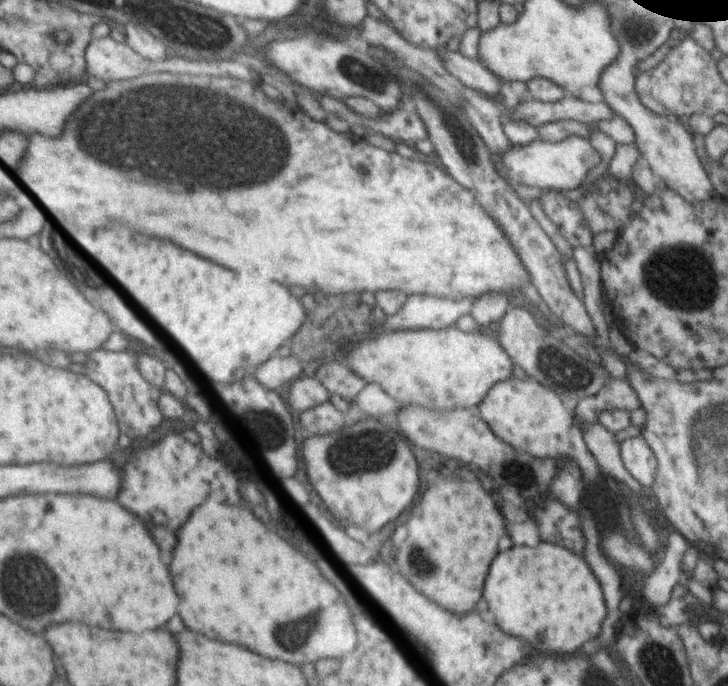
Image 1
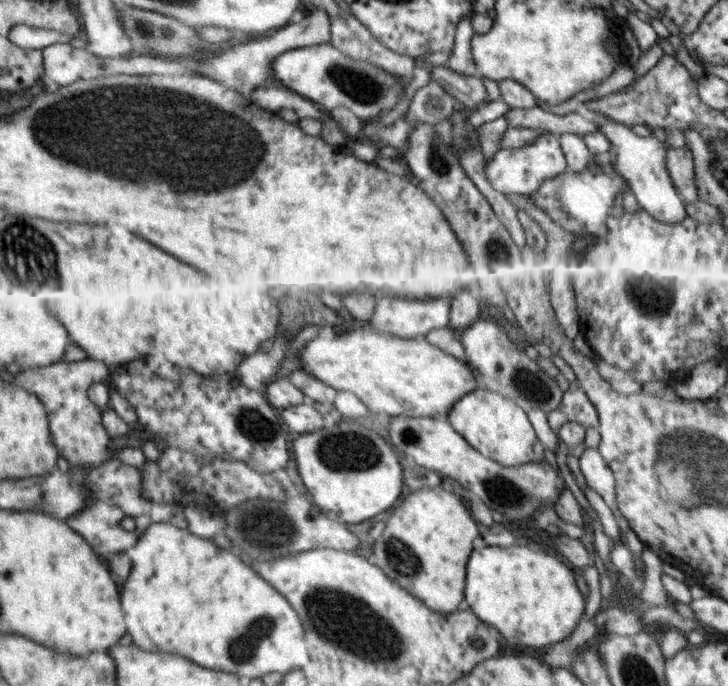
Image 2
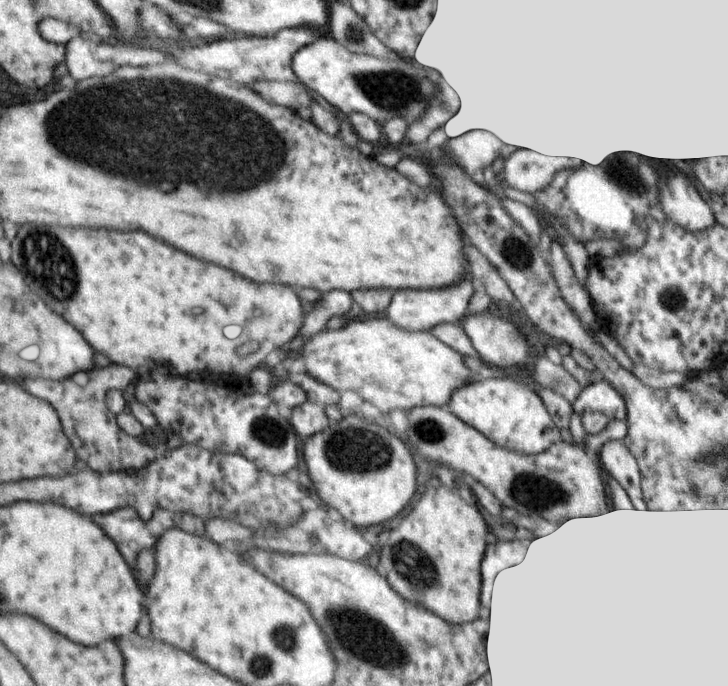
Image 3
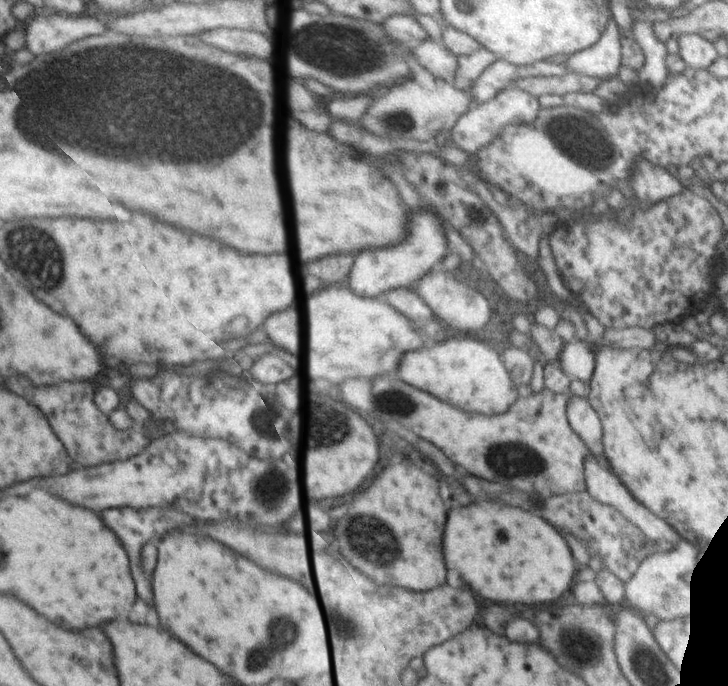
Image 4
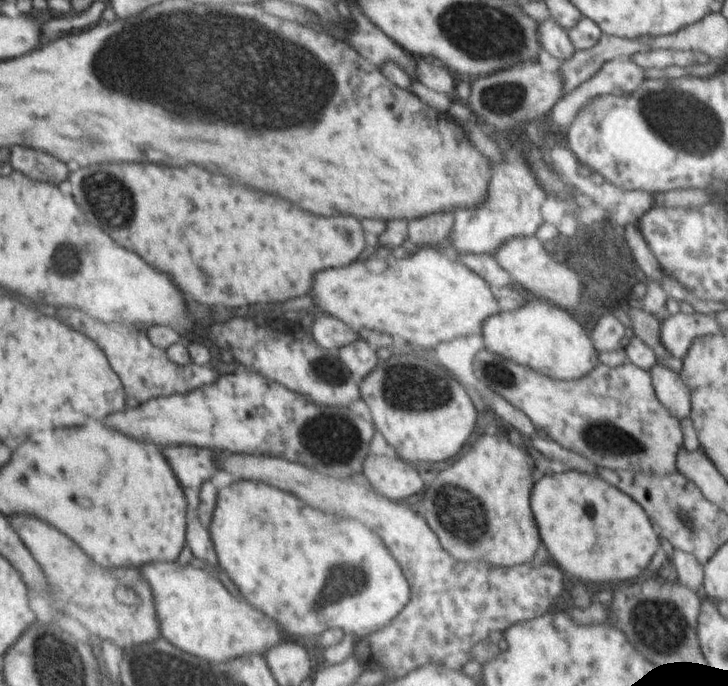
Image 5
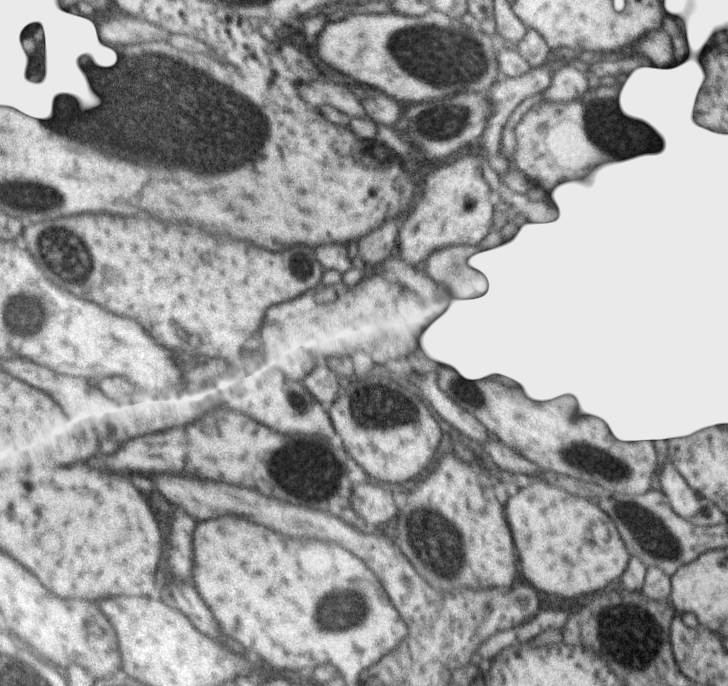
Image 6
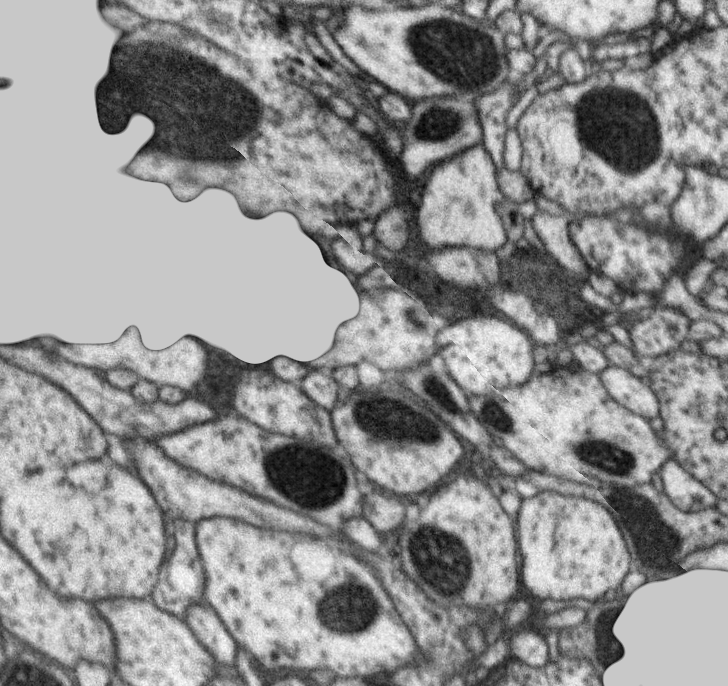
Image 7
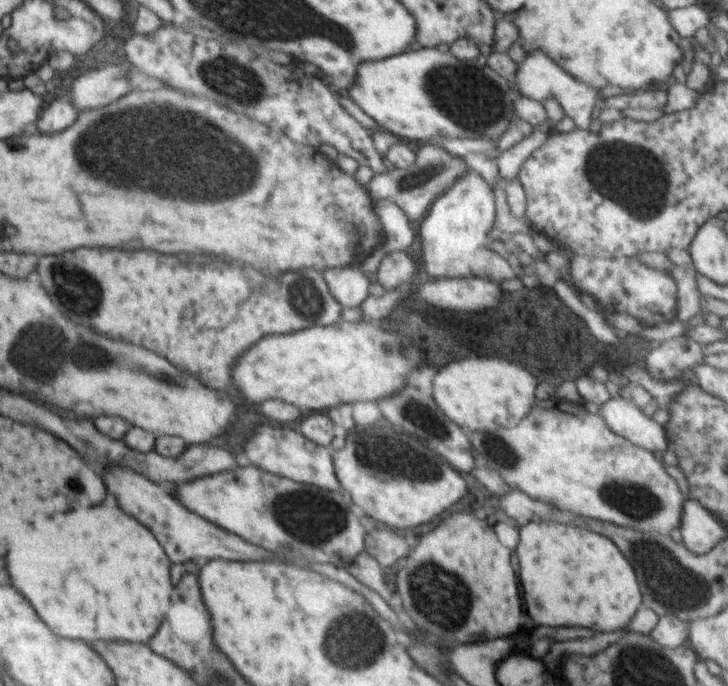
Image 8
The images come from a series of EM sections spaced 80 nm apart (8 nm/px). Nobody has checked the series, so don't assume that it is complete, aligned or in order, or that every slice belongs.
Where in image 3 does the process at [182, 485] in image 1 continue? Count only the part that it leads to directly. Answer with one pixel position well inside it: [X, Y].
[132, 535]

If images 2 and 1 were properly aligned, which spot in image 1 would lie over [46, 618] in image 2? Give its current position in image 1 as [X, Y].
[99, 593]

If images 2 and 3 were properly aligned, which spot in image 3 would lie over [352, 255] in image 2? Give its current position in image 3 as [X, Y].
[376, 254]

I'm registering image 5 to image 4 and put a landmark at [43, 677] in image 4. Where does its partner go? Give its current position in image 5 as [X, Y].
[90, 622]

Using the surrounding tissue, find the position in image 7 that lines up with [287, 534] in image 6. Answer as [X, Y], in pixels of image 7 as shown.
[282, 537]

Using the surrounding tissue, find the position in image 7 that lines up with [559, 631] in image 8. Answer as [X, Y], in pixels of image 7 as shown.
[551, 599]

